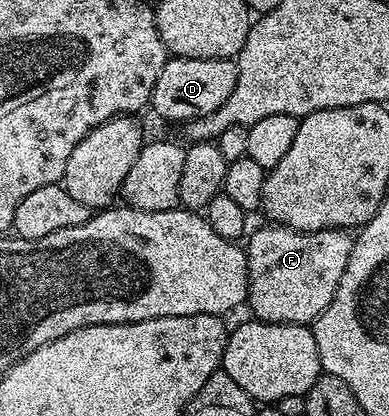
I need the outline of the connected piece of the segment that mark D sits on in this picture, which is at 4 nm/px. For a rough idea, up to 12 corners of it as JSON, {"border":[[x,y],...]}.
{"border":[[167,59],[152,109],[185,122],[234,92],[233,59]]}

